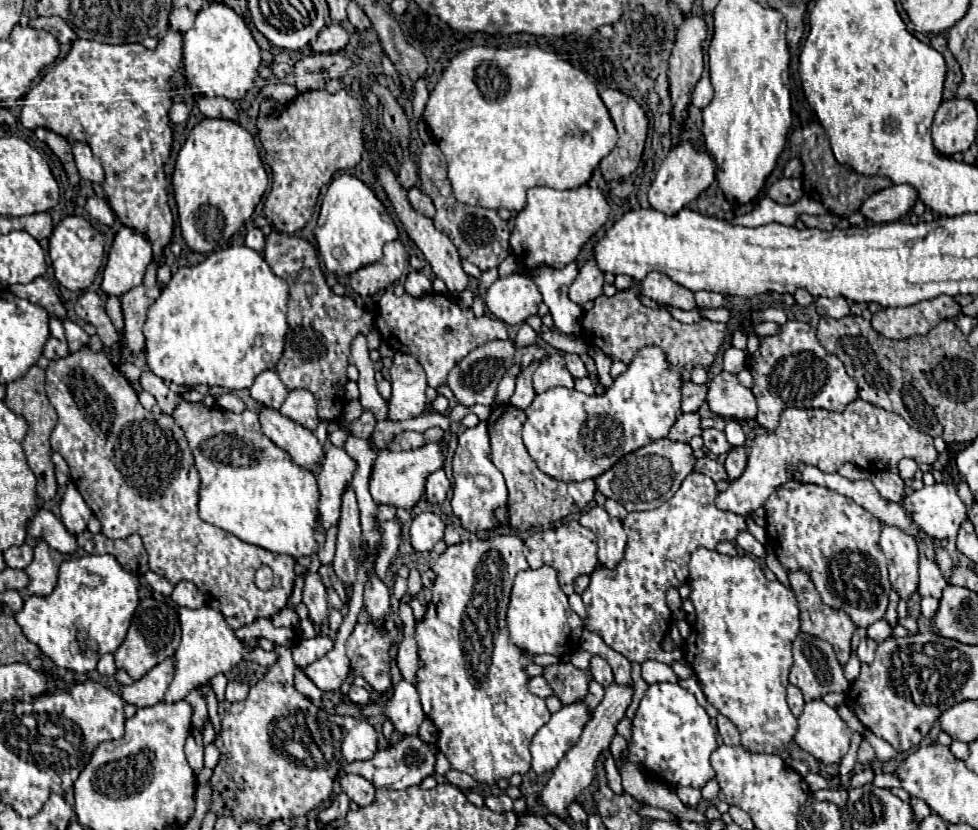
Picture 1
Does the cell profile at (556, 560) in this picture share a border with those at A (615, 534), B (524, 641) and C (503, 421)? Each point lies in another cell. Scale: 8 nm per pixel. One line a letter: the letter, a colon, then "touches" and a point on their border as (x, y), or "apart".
A: touches (595, 537)
B: touches (551, 567)
C: touches (544, 525)

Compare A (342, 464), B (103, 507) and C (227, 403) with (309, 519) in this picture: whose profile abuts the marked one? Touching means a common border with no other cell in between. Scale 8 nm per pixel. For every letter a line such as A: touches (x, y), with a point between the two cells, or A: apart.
A: touches (318, 503)
B: touches (228, 531)
C: touches (232, 411)

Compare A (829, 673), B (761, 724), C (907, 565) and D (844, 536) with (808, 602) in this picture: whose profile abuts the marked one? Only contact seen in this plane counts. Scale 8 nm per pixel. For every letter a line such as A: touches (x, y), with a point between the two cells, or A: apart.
A: touches (825, 641)
B: touches (798, 608)
C: apart
D: touches (820, 597)

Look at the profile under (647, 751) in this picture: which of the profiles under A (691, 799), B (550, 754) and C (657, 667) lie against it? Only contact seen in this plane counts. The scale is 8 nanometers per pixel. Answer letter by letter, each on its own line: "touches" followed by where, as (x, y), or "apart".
A: touches (688, 786)
B: apart
C: touches (663, 681)

